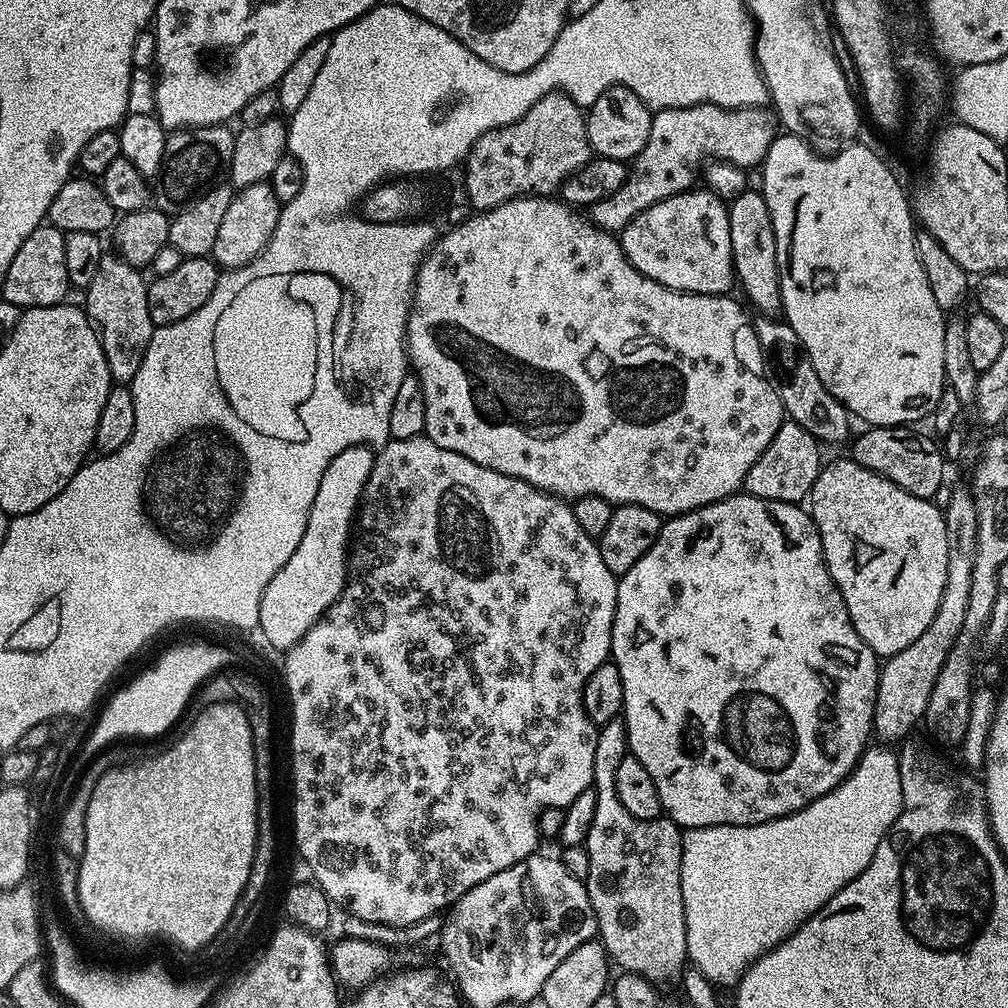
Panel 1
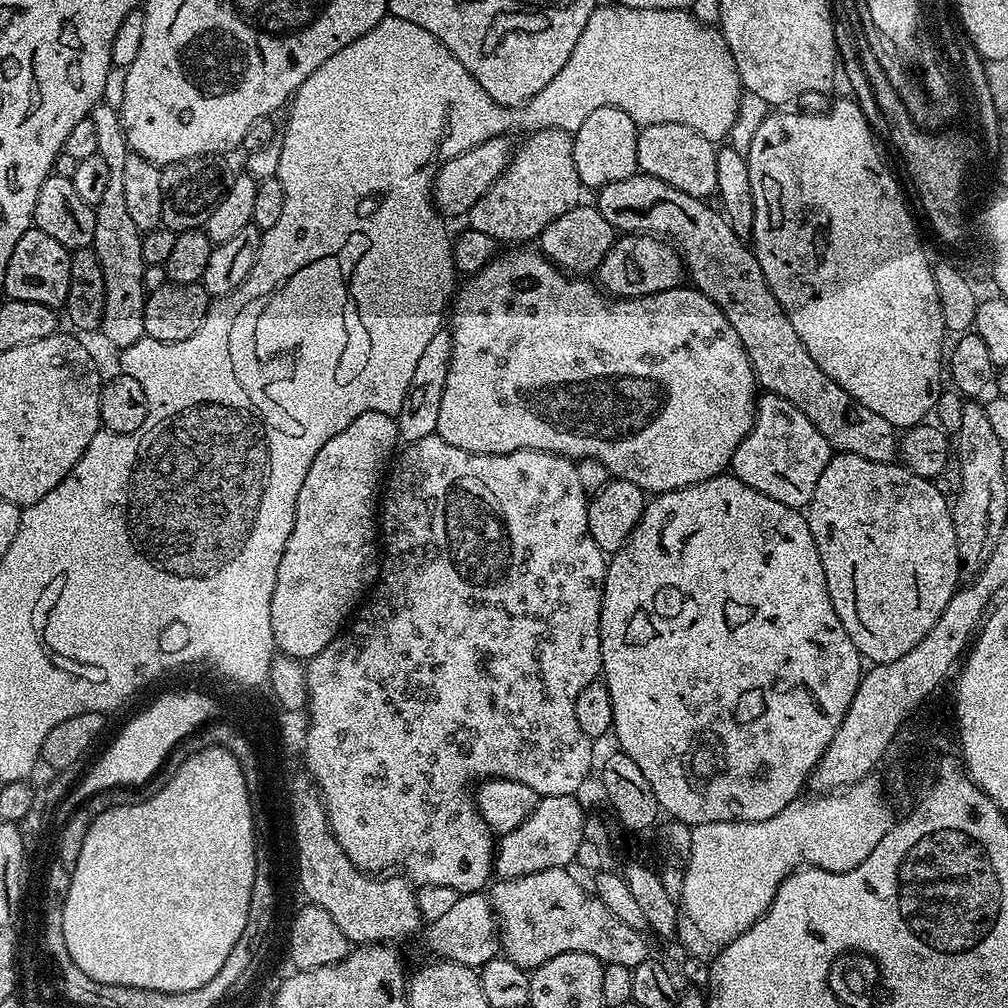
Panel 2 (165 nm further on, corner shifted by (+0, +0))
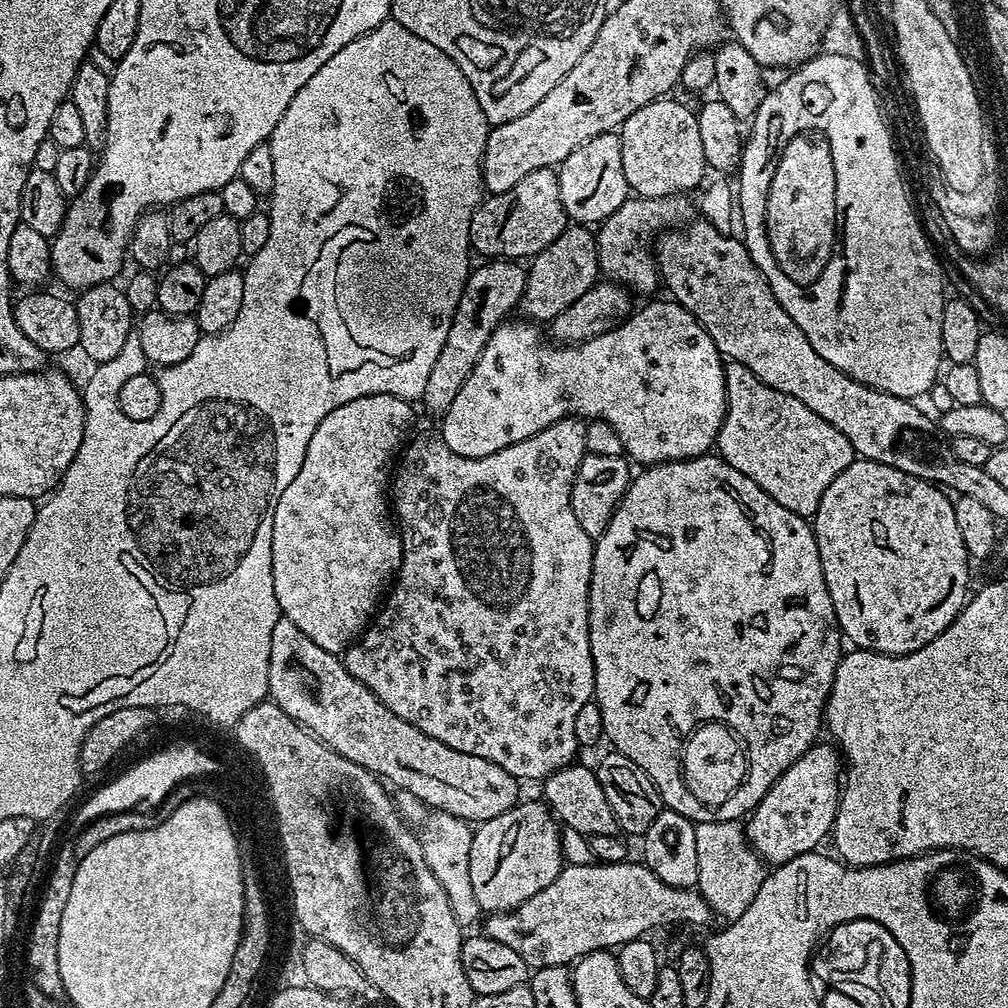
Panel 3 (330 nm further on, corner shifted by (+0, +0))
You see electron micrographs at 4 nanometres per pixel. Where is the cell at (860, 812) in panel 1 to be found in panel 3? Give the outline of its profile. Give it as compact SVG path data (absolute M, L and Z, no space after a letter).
M727 820L726 822L702 822L701 824L696 824L695 827L697 838L698 890L706 898L706 902L712 907L712 911L717 917L725 916L723 919L728 922L736 920L742 914L746 914L750 902L754 902L754 894L758 894L758 890L762 886L766 875L765 861L760 859L755 848L749 844L746 828L743 823L735 820Z

